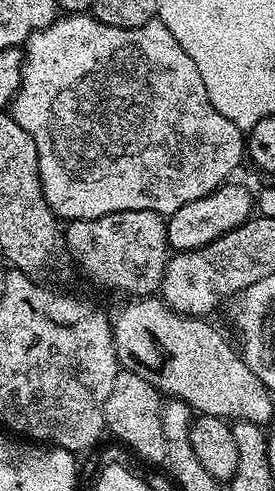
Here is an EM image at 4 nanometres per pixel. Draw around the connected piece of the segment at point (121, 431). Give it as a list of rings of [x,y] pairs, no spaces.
[[[125,369],[119,370],[116,381],[112,381],[112,390],[108,401],[104,401],[105,430],[110,431],[126,447],[131,447],[142,459],[158,465],[166,462],[166,438],[162,424],[163,396],[144,377]]]

